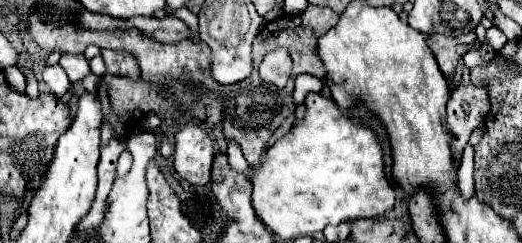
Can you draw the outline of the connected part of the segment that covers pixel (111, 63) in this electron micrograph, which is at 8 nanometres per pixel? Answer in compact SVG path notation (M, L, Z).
M101 50L101 56L105 60L107 72L111 72L115 76L129 76L133 80L139 78L137 60L129 52L121 52L121 50Z

